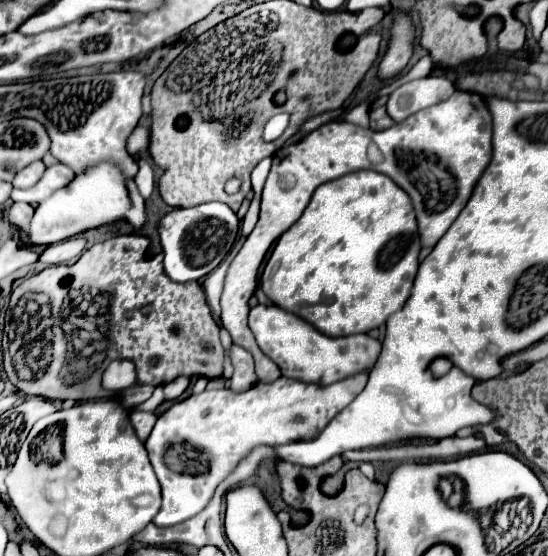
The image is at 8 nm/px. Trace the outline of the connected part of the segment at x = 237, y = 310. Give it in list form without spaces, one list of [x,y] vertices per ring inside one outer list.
[[[456,91],[450,99],[418,111],[402,123],[396,123],[384,131],[362,129],[348,121],[332,121],[308,133],[298,143],[276,151],[270,175],[262,191],[258,223],[230,263],[220,297],[220,321],[230,333],[232,343],[252,353],[258,381],[272,383],[280,377],[280,371],[276,363],[272,363],[272,359],[262,355],[252,331],[248,329],[248,301],[254,295],[258,269],[266,251],[302,215],[318,185],[360,169],[372,169],[388,175],[412,199],[422,247],[434,247],[470,199],[476,181],[490,163],[490,157],[492,117],[484,105],[482,95],[466,91]]]

